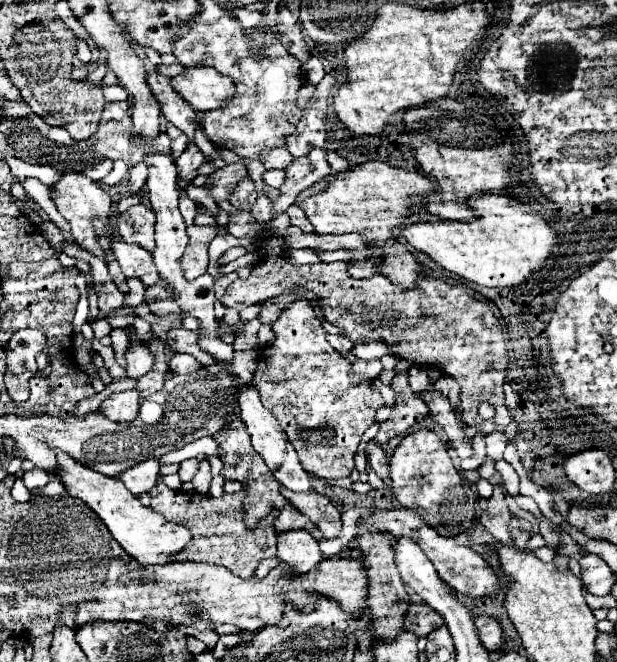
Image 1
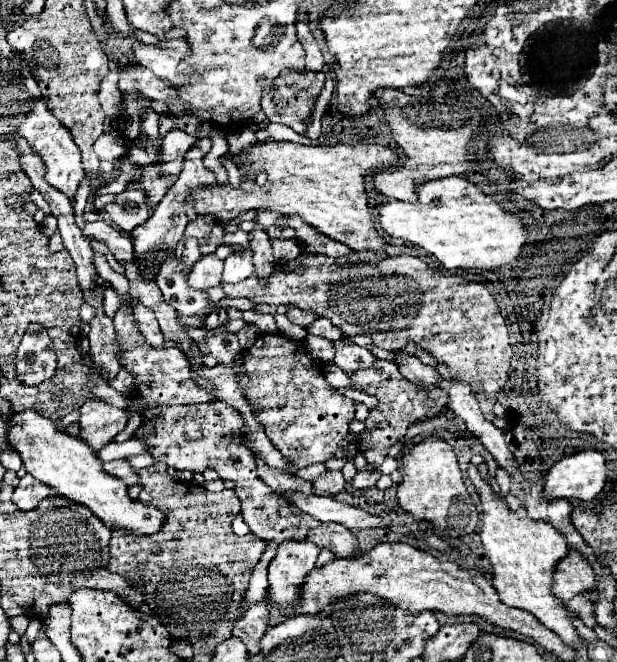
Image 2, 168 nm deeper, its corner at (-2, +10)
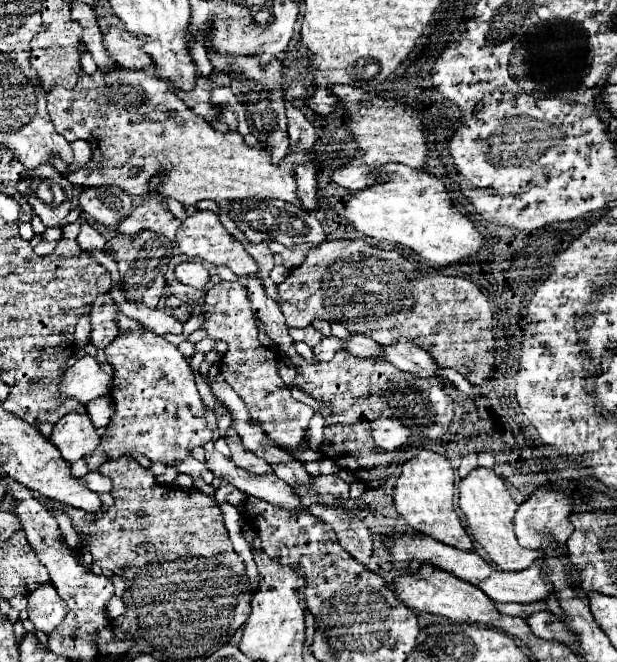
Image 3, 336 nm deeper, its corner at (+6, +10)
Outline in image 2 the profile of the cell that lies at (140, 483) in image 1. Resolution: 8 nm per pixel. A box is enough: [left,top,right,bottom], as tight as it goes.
[104,459,138,487]

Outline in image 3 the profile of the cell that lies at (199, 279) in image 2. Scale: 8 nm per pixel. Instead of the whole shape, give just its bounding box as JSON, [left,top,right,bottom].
[204,281,314,459]

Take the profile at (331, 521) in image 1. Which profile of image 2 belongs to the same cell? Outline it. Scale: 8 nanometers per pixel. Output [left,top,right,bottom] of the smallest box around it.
[257,458,312,493]

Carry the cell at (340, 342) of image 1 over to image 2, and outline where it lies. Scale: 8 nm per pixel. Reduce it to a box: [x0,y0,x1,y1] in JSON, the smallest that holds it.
[304,319,342,341]

